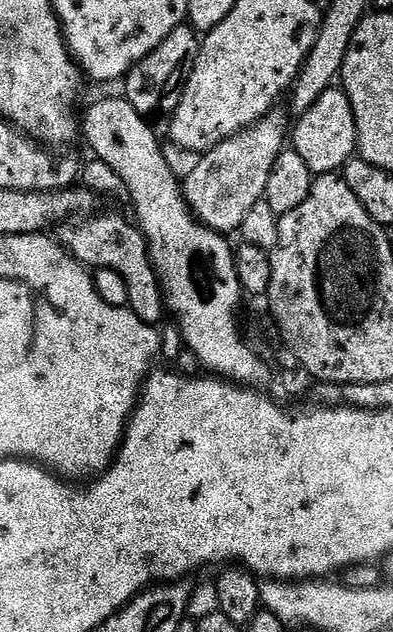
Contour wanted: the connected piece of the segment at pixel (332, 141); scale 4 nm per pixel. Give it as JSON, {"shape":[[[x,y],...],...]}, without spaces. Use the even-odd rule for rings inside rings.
{"shape":[[[332,87],[326,90],[305,114],[298,116],[297,122],[299,124],[296,127],[294,124],[291,133],[291,145],[301,159],[305,161],[305,165],[309,166],[312,176],[318,177],[338,172],[356,154],[357,125],[353,117],[353,105],[349,105],[349,99],[342,88]]]}

